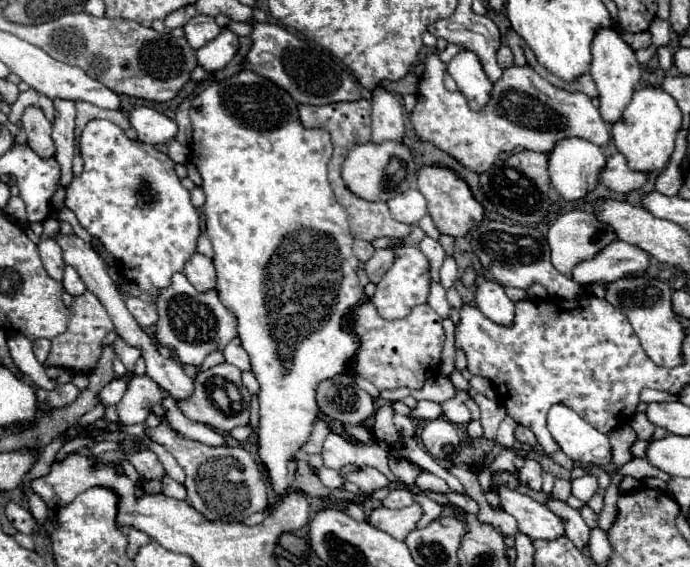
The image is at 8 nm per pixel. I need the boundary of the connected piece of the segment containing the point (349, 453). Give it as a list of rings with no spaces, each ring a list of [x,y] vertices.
[[[330,433],[324,441],[322,463],[324,463],[324,467],[332,467],[332,469],[342,469],[346,465],[374,467],[374,469],[382,471],[390,481],[398,479],[396,475],[390,473],[388,453],[380,445],[370,447],[364,443],[350,443],[336,433]]]

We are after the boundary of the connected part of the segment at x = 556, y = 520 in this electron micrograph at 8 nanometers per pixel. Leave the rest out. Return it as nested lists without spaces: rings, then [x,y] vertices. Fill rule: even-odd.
[[[498,487],[496,491],[500,495],[504,511],[518,519],[520,531],[526,533],[532,541],[536,539],[550,541],[564,535],[564,521],[560,521],[560,517],[556,517],[546,505],[506,487]]]

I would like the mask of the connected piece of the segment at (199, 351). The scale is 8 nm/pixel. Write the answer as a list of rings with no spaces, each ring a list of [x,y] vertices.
[[[176,273],[172,277],[172,285],[164,291],[160,291],[156,299],[158,307],[158,323],[156,323],[156,339],[160,345],[172,347],[178,355],[180,363],[190,363],[190,365],[202,365],[208,353],[212,351],[222,351],[228,341],[232,341],[236,333],[236,317],[230,309],[222,305],[218,299],[218,293],[208,291],[200,293],[196,291],[184,273]]]

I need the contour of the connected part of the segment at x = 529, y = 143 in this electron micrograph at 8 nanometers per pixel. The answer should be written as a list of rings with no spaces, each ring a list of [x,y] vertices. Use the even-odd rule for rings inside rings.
[[[430,53],[424,63],[426,69],[418,85],[418,103],[410,113],[410,121],[422,139],[432,141],[476,173],[488,171],[500,153],[512,153],[514,149],[550,153],[558,141],[568,137],[580,137],[600,147],[610,143],[608,125],[588,95],[568,93],[550,85],[530,65],[504,69],[502,79],[494,83],[490,103],[476,113],[470,111],[460,91],[450,93],[444,87],[447,64],[436,53]]]

